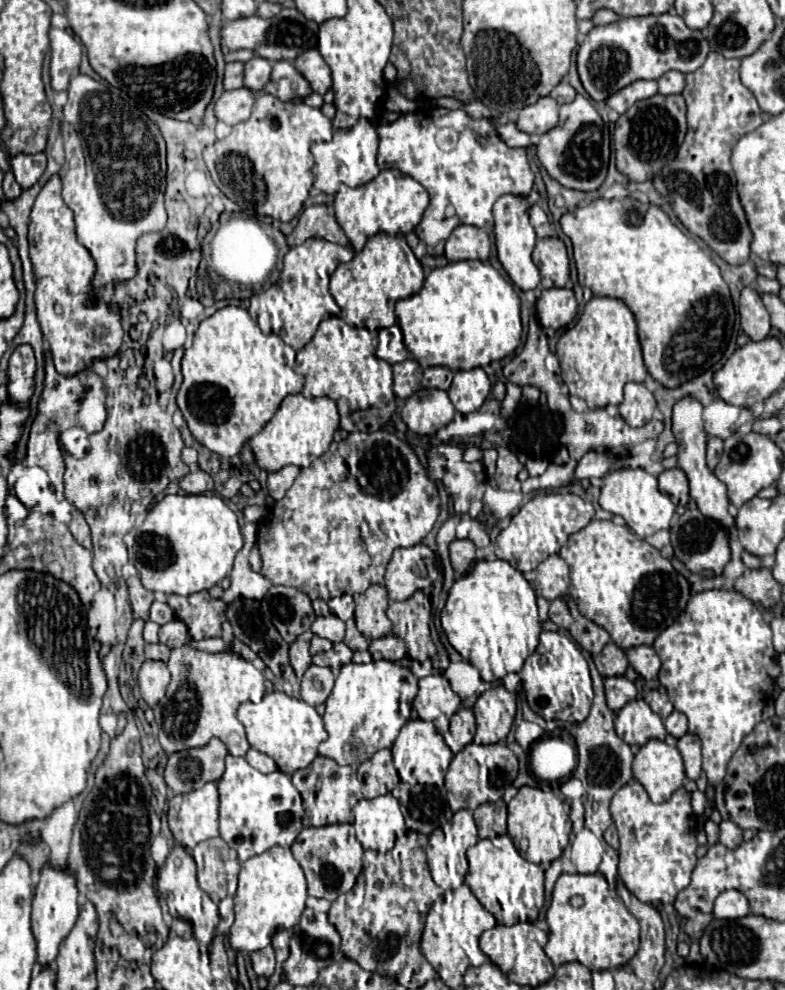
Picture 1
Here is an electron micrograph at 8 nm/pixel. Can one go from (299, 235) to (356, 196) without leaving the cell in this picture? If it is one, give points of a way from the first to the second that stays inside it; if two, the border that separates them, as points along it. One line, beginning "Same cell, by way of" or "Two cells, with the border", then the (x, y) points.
Two cells, with the border (332, 206), (335, 211), (336, 221), (350, 240), (350, 246)

